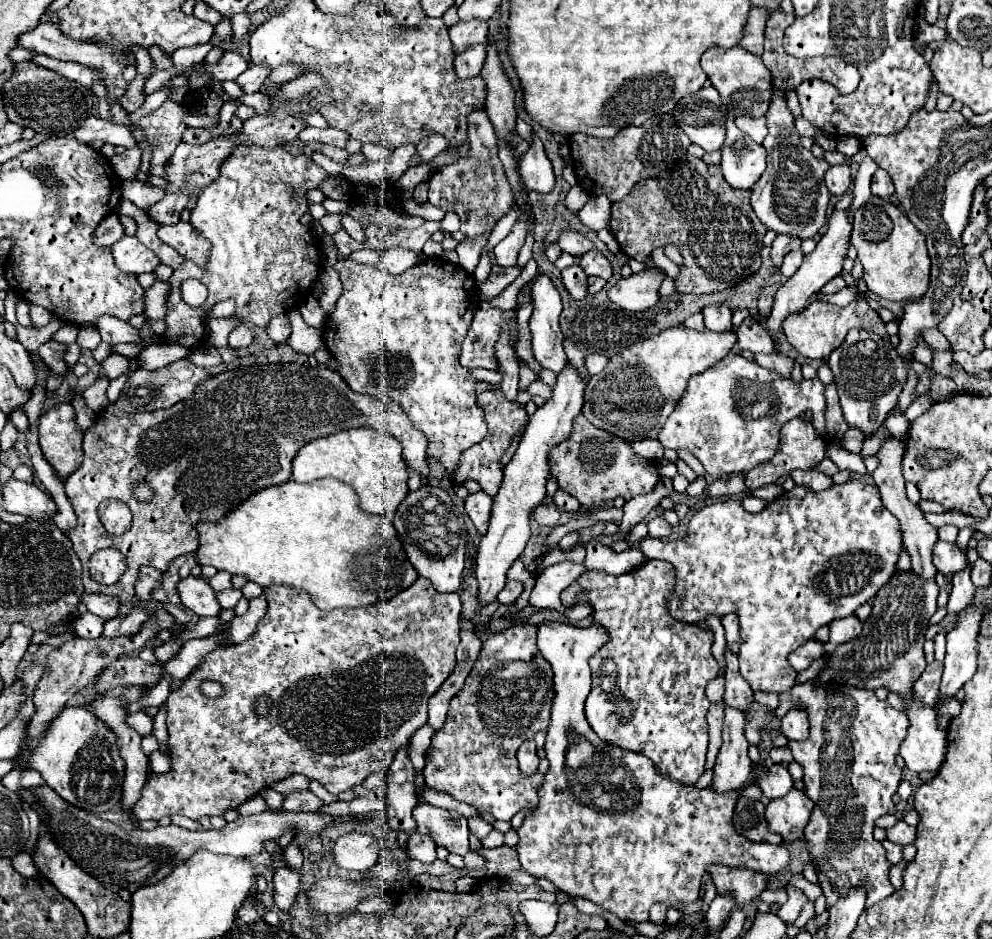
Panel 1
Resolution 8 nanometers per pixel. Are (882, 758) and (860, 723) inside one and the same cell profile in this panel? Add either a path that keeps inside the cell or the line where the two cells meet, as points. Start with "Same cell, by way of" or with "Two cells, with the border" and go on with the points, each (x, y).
Same cell, by way of (883, 756)

